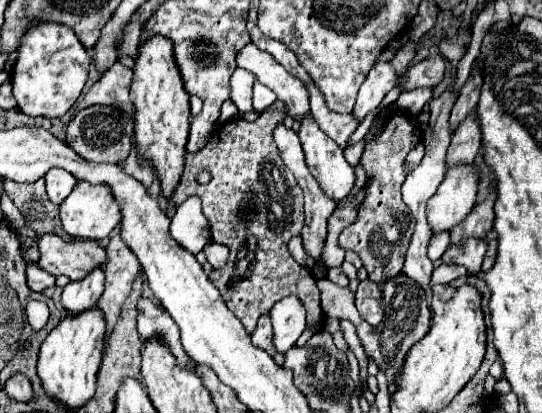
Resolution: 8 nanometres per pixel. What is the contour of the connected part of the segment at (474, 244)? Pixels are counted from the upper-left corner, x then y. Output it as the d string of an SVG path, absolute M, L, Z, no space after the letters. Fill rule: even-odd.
M470 239L462 251L448 249L442 259L452 259L452 263L458 263L462 267L468 267L472 275L476 275L482 267L482 259L486 253L486 241L484 239Z

